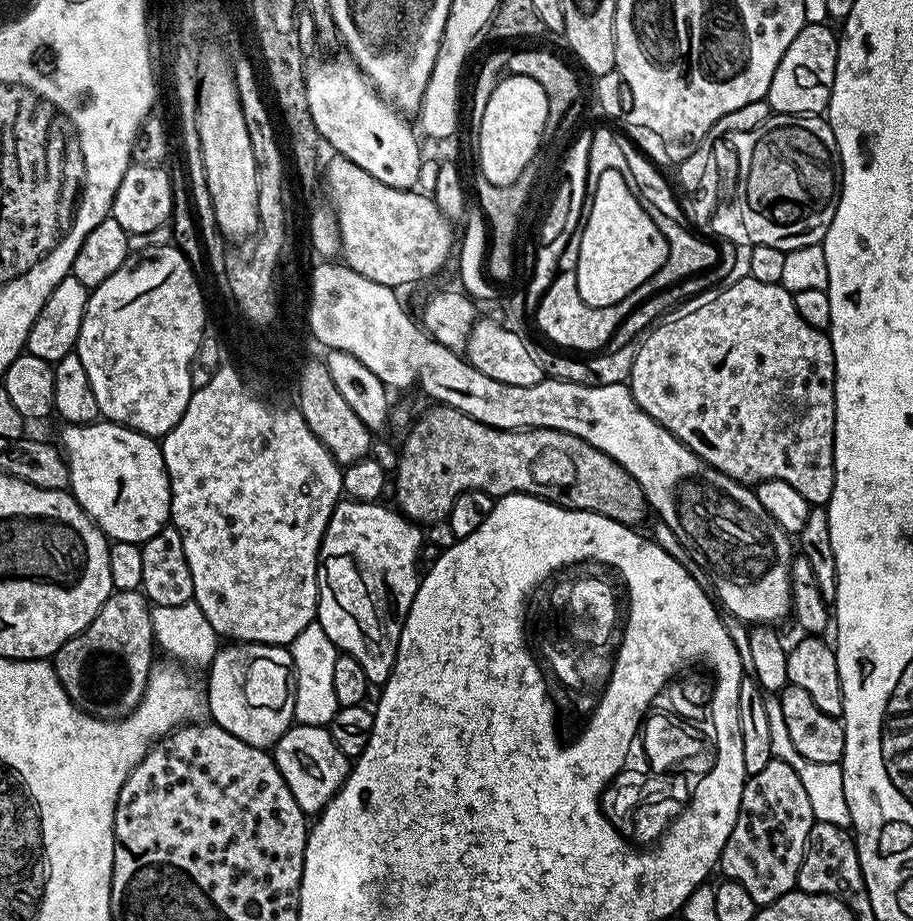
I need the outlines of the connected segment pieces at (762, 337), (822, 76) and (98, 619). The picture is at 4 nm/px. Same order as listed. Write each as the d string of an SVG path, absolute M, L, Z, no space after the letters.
M752 276L733 279L715 294L685 308L688 309L680 316L669 315L661 319L639 341L634 366L626 381L632 390L634 402L638 402L638 406L642 406L642 410L646 410L650 418L654 418L666 430L670 430L670 434L678 437L690 451L698 454L698 458L702 458L722 474L734 478L739 484L755 486L764 480L790 482L790 486L794 486L794 490L798 490L798 494L802 494L802 498L806 498L809 504L827 505L830 494L834 490L834 422L836 421L836 367L834 350L827 331L812 328L806 323L802 314L798 314L798 306L794 306L793 293L785 290L780 284L758 282Z
M805 23L804 28L798 30L798 38L794 38L786 54L782 54L782 62L778 62L778 70L774 70L766 97L773 113L781 116L814 116L827 109L840 49L837 33L832 33L828 27L827 23Z
M113 591L110 598L98 610L94 622L86 626L84 632L79 632L70 638L56 651L54 667L66 694L76 707L90 716L99 716L101 720L120 720L128 716L140 705L144 691L148 685L148 675L154 667L154 641L152 639L152 608L143 591L117 592Z

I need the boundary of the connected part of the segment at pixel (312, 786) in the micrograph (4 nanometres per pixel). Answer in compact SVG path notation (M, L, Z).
M293 723L276 743L274 759L286 786L290 786L290 794L294 794L294 802L298 802L306 814L323 812L348 780L350 771L350 757L338 750L327 727L319 728L309 724Z

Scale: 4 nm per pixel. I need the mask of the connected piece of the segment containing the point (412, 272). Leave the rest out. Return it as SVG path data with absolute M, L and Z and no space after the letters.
M333 155L331 159L323 165L322 184L328 187L327 203L340 231L343 263L349 268L382 286L400 290L403 284L434 275L448 255L453 255L453 225L438 210L431 195L386 186L345 156Z

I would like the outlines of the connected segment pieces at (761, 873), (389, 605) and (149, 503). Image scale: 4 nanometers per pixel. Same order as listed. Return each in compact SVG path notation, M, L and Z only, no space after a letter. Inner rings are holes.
M773 758L763 770L758 770L758 774L745 779L738 822L734 822L734 830L720 855L719 871L724 871L723 875L727 879L743 886L750 893L750 898L754 898L756 905L772 904L782 898L782 894L796 888L798 870L808 852L810 830L815 823L814 810L810 810L810 797L806 795L798 774L794 774L786 762Z
M347 498L336 505L324 531L316 570L316 581L320 587L316 620L339 651L354 657L362 666L371 685L384 685L396 664L402 626L417 594L420 572L416 570L416 559L420 556L420 543L423 545L425 540L421 525L409 520L395 507L387 508L384 502L364 504L360 500Z
M111 422L70 424L63 430L65 432L61 434L59 443L68 462L71 494L109 541L134 542L142 546L154 538L158 530L166 527L172 514L172 488L168 485L164 455L153 437L143 436L133 428L123 428L122 425Z

